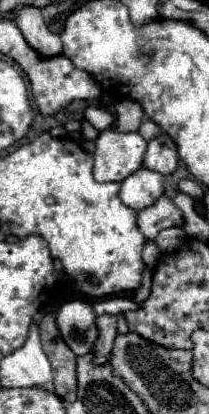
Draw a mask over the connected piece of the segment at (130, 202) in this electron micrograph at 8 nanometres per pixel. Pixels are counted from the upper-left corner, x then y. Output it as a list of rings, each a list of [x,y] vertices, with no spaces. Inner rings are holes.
[[[140,168],[120,184],[118,196],[126,206],[134,210],[144,210],[152,206],[162,194],[164,194],[164,176],[160,172]]]

